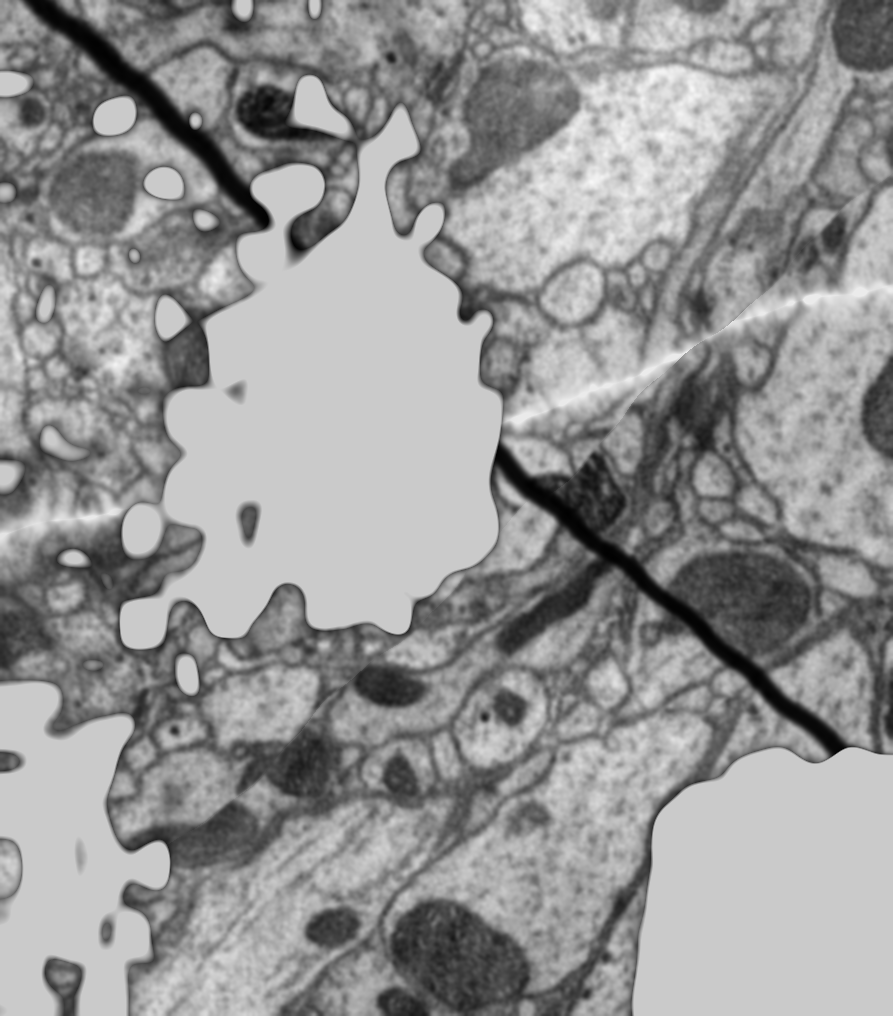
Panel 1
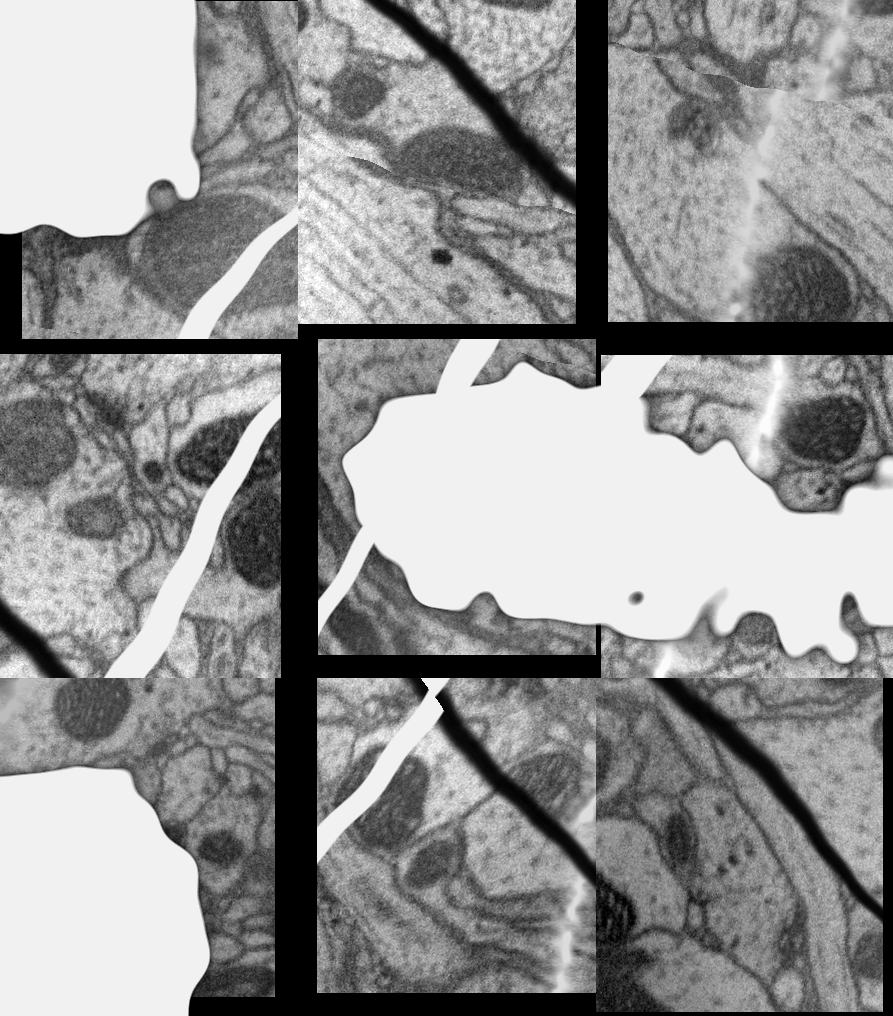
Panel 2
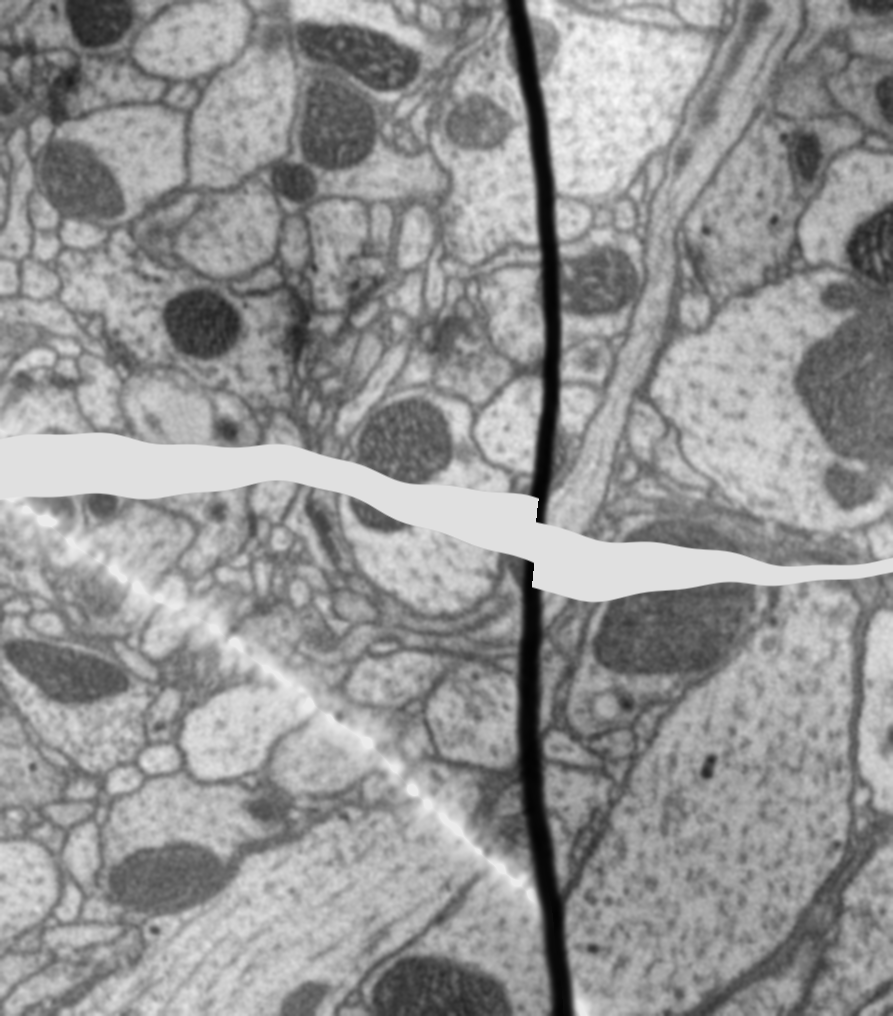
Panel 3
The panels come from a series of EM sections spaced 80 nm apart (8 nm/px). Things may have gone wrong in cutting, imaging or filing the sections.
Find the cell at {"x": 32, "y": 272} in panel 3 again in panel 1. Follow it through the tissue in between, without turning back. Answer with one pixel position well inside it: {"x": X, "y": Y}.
{"x": 43, "y": 337}

